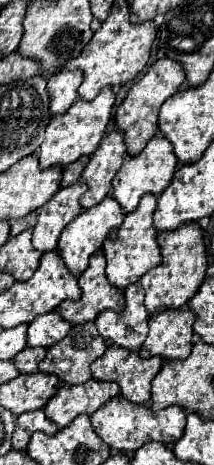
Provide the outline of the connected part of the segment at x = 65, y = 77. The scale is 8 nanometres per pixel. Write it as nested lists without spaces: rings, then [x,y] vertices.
[[[79,69],[51,75],[47,79],[47,91],[51,97],[51,103],[49,103],[51,113],[63,113],[69,105],[73,105],[73,101],[77,99],[79,85],[81,85]]]

